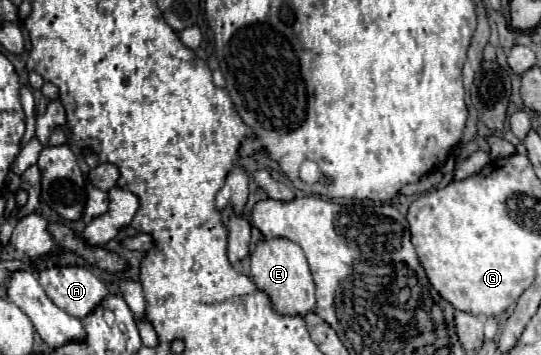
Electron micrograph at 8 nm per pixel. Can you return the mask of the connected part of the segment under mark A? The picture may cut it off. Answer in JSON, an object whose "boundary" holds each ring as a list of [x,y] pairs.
{"boundary":[[[49,266],[39,278],[45,294],[75,318],[85,318],[109,294],[107,286],[87,268]]]}

